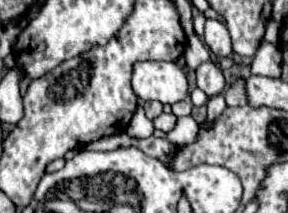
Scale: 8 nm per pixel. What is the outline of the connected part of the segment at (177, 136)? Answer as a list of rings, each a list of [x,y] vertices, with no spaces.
[[[185,116],[185,118],[177,120],[177,126],[167,134],[167,138],[175,146],[177,144],[185,146],[185,144],[191,144],[197,140],[197,132],[199,132],[199,124],[191,116]]]

